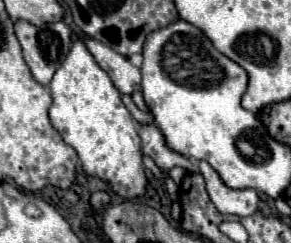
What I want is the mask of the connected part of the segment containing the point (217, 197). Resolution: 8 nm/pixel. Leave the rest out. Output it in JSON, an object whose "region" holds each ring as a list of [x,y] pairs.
{"region":[[[200,161],[200,173],[204,175],[210,199],[220,213],[248,217],[262,209],[262,213],[270,215],[268,205],[258,197],[254,189],[230,189],[206,161]]]}

